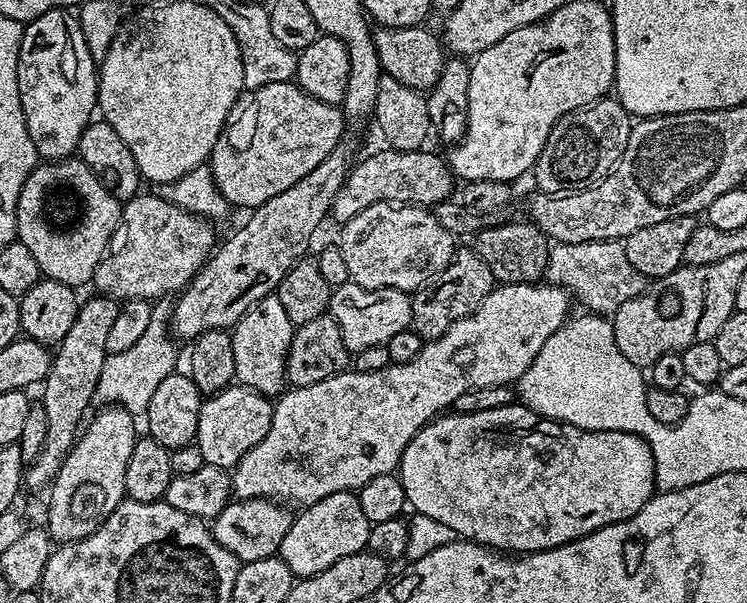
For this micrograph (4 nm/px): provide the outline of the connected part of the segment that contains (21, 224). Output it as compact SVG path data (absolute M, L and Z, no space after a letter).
M65 158L62 160L50 160L40 162L33 167L29 176L24 177L24 185L22 190L18 192L18 206L16 207L16 235L19 243L24 244L30 249L30 254L34 254L34 258L38 261L41 273L47 279L54 282L62 282L66 286L80 290L83 284L86 286L92 284L92 275L94 270L98 270L98 262L102 262L105 250L108 249L110 238L114 234L114 230L120 221L120 213L122 211L121 201L114 198L114 194L110 194L110 190L106 190L106 186L102 186L102 182L94 174L94 170L90 170L90 166L86 166L83 160L79 158Z

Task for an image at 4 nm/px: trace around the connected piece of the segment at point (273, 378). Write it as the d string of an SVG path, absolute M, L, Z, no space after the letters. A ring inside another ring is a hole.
M276 295L254 302L231 329L236 380L245 388L252 388L269 398L279 397L286 388L286 358L293 331L294 326L290 318L286 318L286 310Z

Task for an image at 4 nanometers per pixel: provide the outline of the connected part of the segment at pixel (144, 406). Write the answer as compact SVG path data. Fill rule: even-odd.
M164 298L153 303L150 326L146 326L146 334L142 334L142 338L138 338L138 342L134 342L130 350L122 350L122 354L108 354L96 387L97 405L123 406L133 418L143 417L150 406L150 398L154 398L154 390L158 390L158 385L162 383L162 378L177 371L177 341L170 331L169 324L174 312L168 303Z

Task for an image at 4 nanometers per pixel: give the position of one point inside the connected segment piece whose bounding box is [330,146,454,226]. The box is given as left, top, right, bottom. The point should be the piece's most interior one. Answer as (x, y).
(392, 177)

